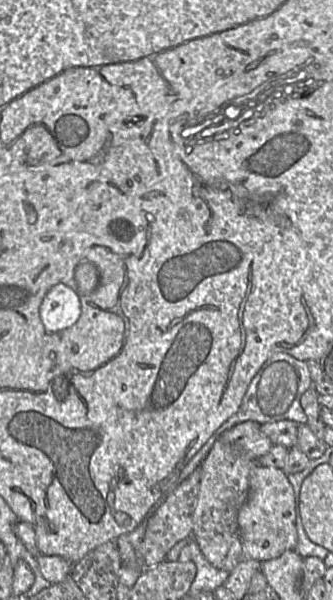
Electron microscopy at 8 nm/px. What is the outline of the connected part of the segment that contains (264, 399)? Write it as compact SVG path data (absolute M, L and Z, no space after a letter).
M287 353L273 354L252 379L239 410L215 431L195 456L187 463L181 471L178 481L174 483L174 488L177 488L200 466L223 432L233 428L239 423L255 421L262 425L280 420L291 420L299 424L306 424L307 416L301 407L300 398L311 386L313 386L313 382L305 361L298 360Z

